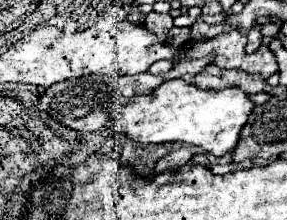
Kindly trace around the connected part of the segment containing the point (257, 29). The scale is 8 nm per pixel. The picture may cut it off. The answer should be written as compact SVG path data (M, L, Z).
M254 25L248 31L248 43L246 43L246 53L254 53L262 43L262 25Z

